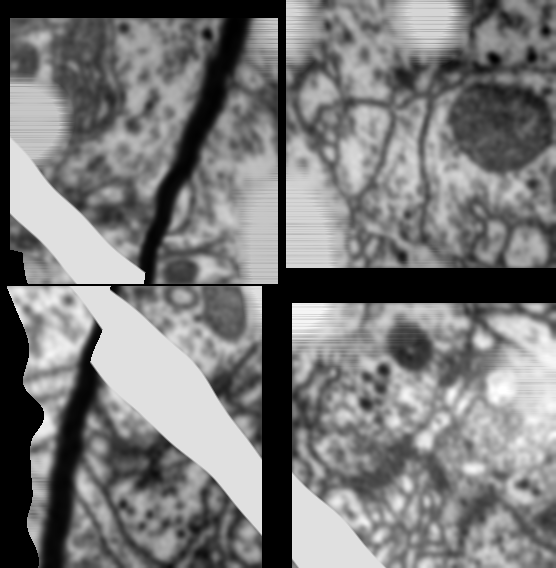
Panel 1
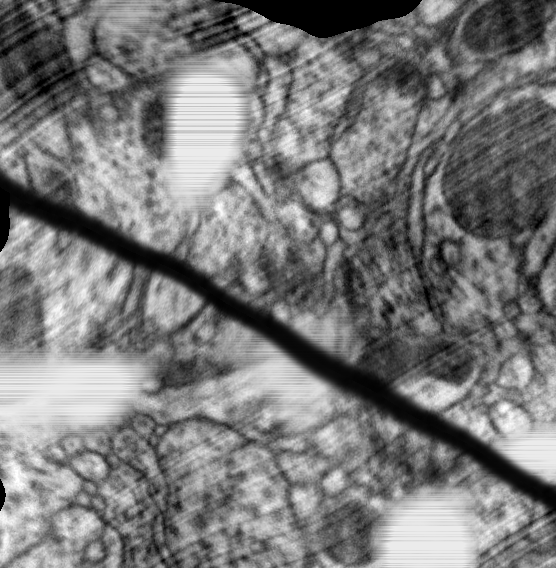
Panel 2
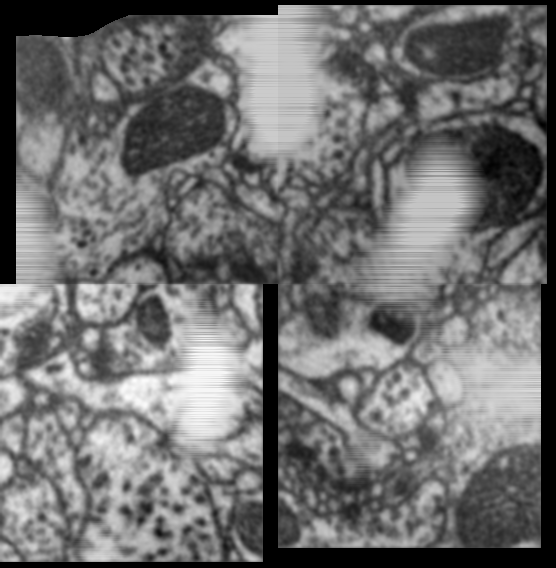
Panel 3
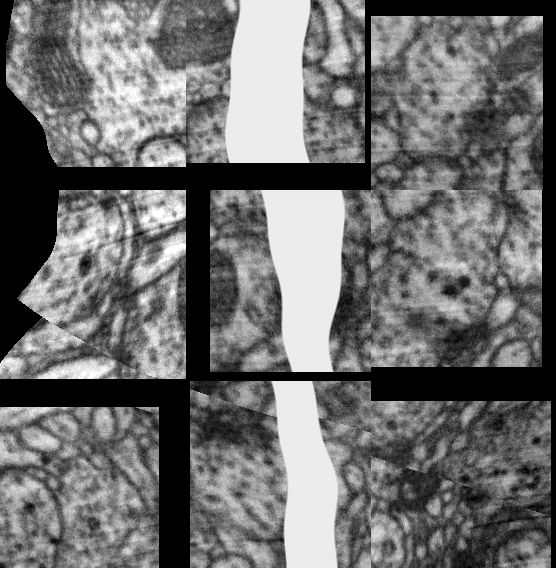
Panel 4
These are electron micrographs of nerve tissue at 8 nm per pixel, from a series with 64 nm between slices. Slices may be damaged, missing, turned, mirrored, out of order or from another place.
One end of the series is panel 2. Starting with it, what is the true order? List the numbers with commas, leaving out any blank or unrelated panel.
2, 3, 4, 1

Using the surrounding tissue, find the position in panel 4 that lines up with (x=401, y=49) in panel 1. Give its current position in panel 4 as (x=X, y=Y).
(x=475, y=99)

